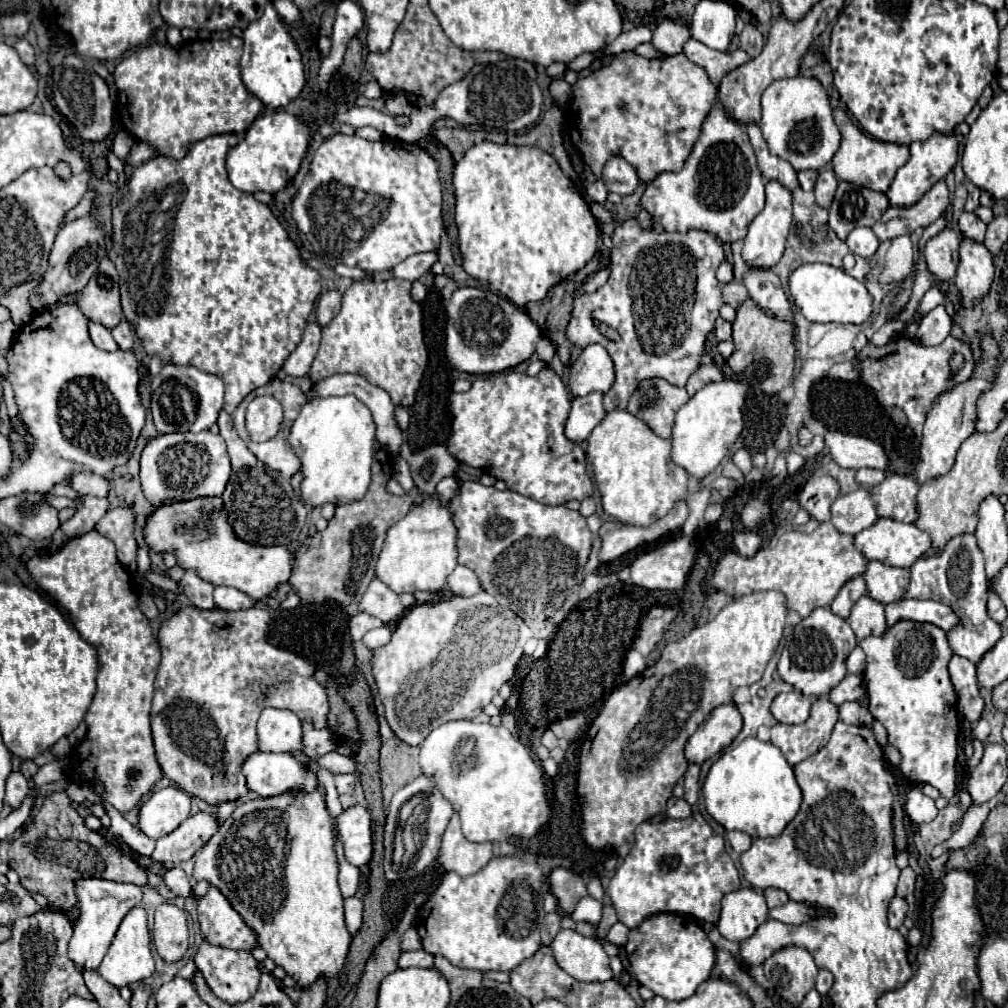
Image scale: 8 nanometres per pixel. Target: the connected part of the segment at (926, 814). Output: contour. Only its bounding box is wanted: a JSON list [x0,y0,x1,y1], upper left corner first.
[905,789,937,825]

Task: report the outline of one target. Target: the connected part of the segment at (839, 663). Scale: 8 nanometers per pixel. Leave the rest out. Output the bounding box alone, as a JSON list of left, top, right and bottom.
[777,607,857,697]

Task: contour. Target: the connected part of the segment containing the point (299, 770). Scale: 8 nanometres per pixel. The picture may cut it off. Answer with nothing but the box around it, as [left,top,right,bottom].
[243,753,317,797]

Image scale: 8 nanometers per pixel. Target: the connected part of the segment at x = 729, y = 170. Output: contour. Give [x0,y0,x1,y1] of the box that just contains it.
[641,103,765,243]

